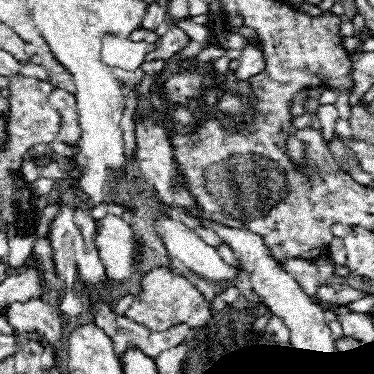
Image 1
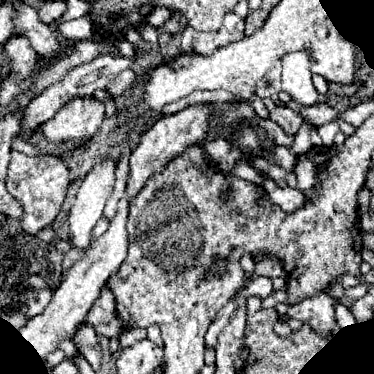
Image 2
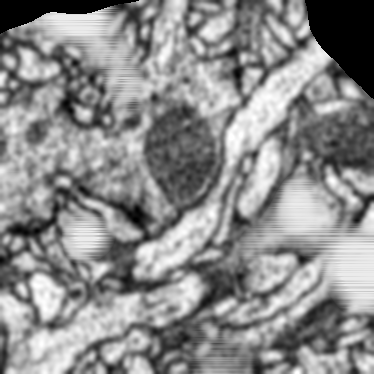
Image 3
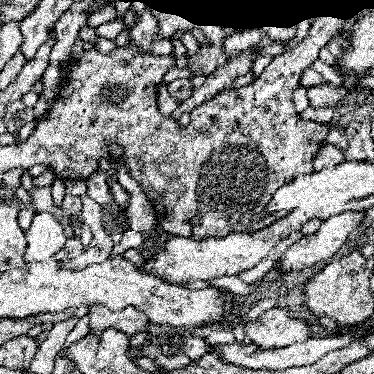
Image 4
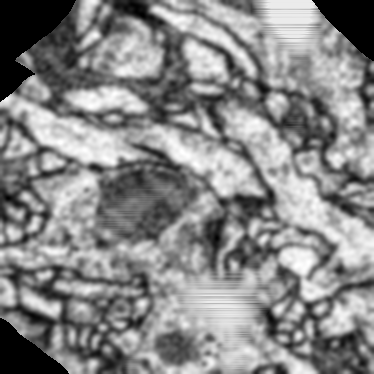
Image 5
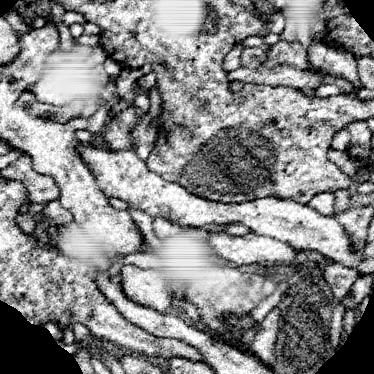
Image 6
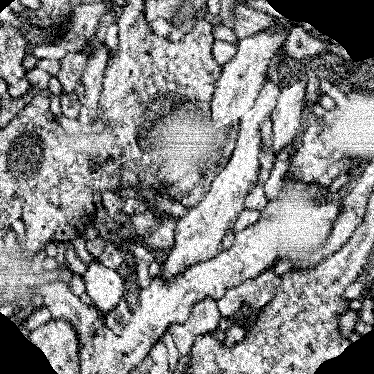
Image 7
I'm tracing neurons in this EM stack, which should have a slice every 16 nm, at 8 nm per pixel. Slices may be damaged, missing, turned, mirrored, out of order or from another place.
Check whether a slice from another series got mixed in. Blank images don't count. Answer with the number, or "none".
none

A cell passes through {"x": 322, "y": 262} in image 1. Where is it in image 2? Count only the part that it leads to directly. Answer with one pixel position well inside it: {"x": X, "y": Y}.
{"x": 115, "y": 331}

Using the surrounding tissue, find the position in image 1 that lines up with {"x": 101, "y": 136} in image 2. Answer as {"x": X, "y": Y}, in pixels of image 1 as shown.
{"x": 137, "y": 225}

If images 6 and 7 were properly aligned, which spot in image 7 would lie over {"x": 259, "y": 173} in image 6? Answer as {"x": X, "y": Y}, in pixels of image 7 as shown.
{"x": 187, "y": 111}

